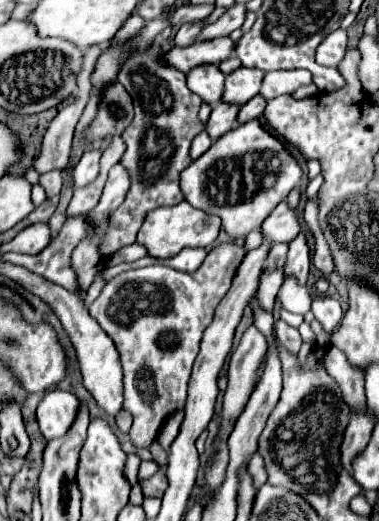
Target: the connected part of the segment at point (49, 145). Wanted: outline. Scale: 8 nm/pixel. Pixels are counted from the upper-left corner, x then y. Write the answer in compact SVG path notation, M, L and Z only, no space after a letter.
M89 46L87 50L83 50L83 66L77 74L77 90L75 90L75 100L71 104L67 104L65 108L59 110L59 114L51 120L47 132L45 132L45 138L43 138L43 148L41 148L41 154L39 158L35 160L35 168L43 174L47 170L53 170L53 168L59 168L63 170L69 162L69 154L71 154L71 142L73 142L73 132L75 132L75 126L83 114L83 106L87 104L87 98L91 96L91 70L95 68L95 62L99 58L99 54L103 52L101 46Z

